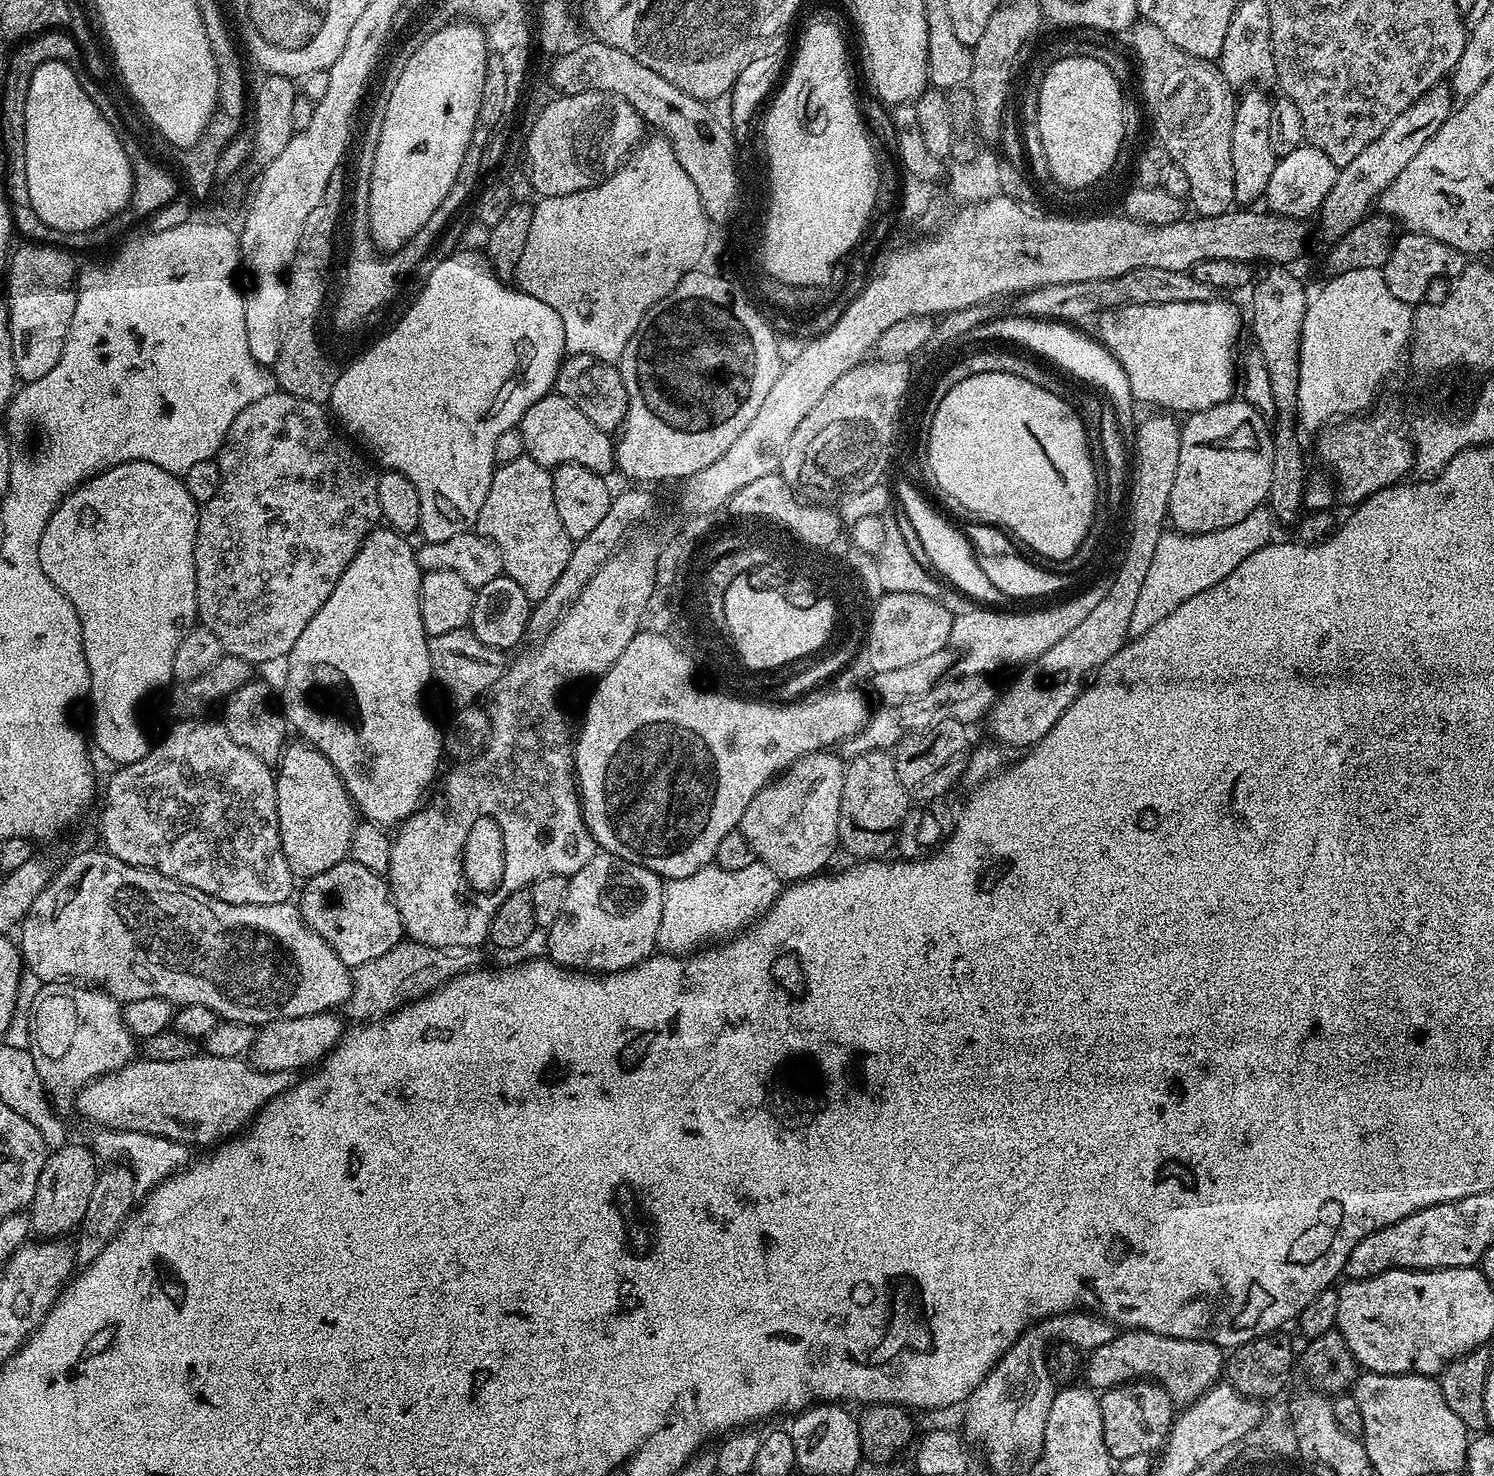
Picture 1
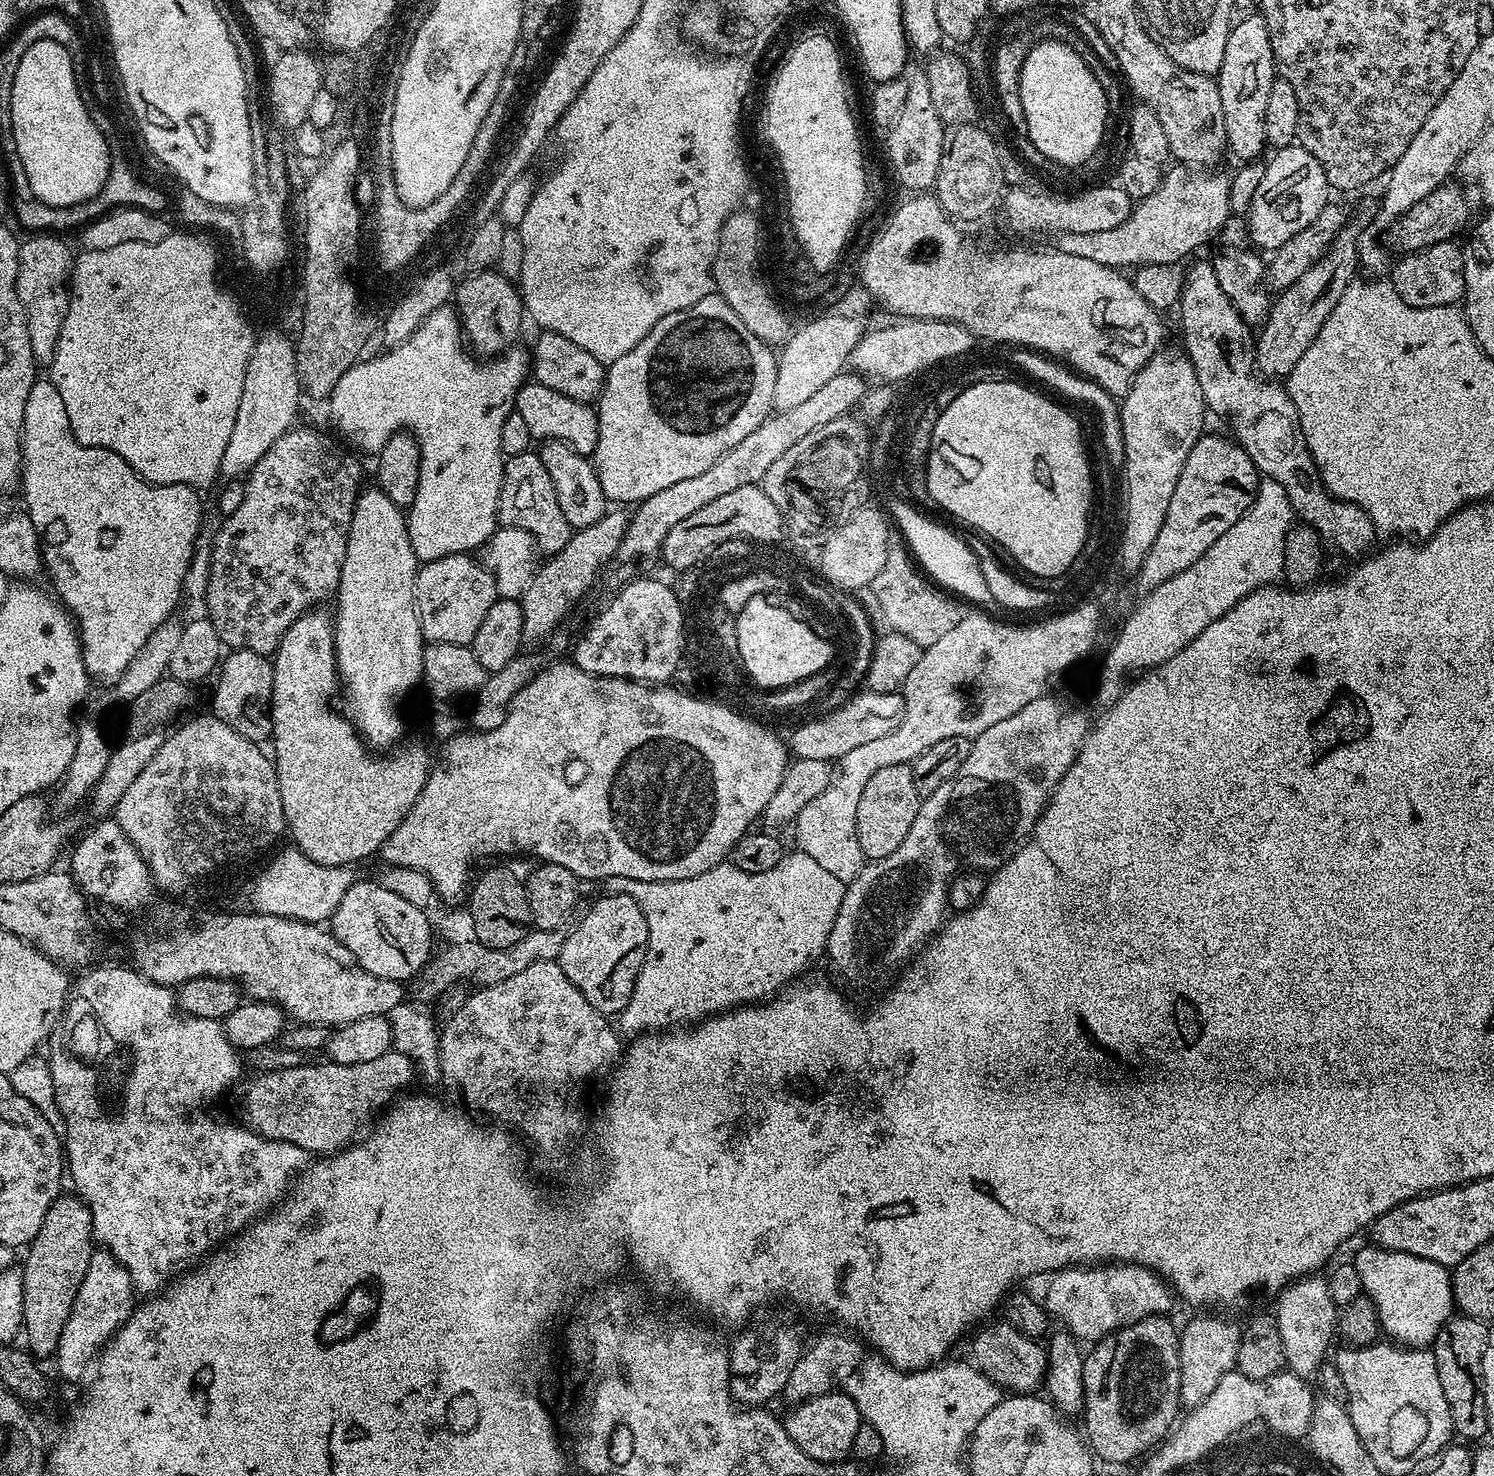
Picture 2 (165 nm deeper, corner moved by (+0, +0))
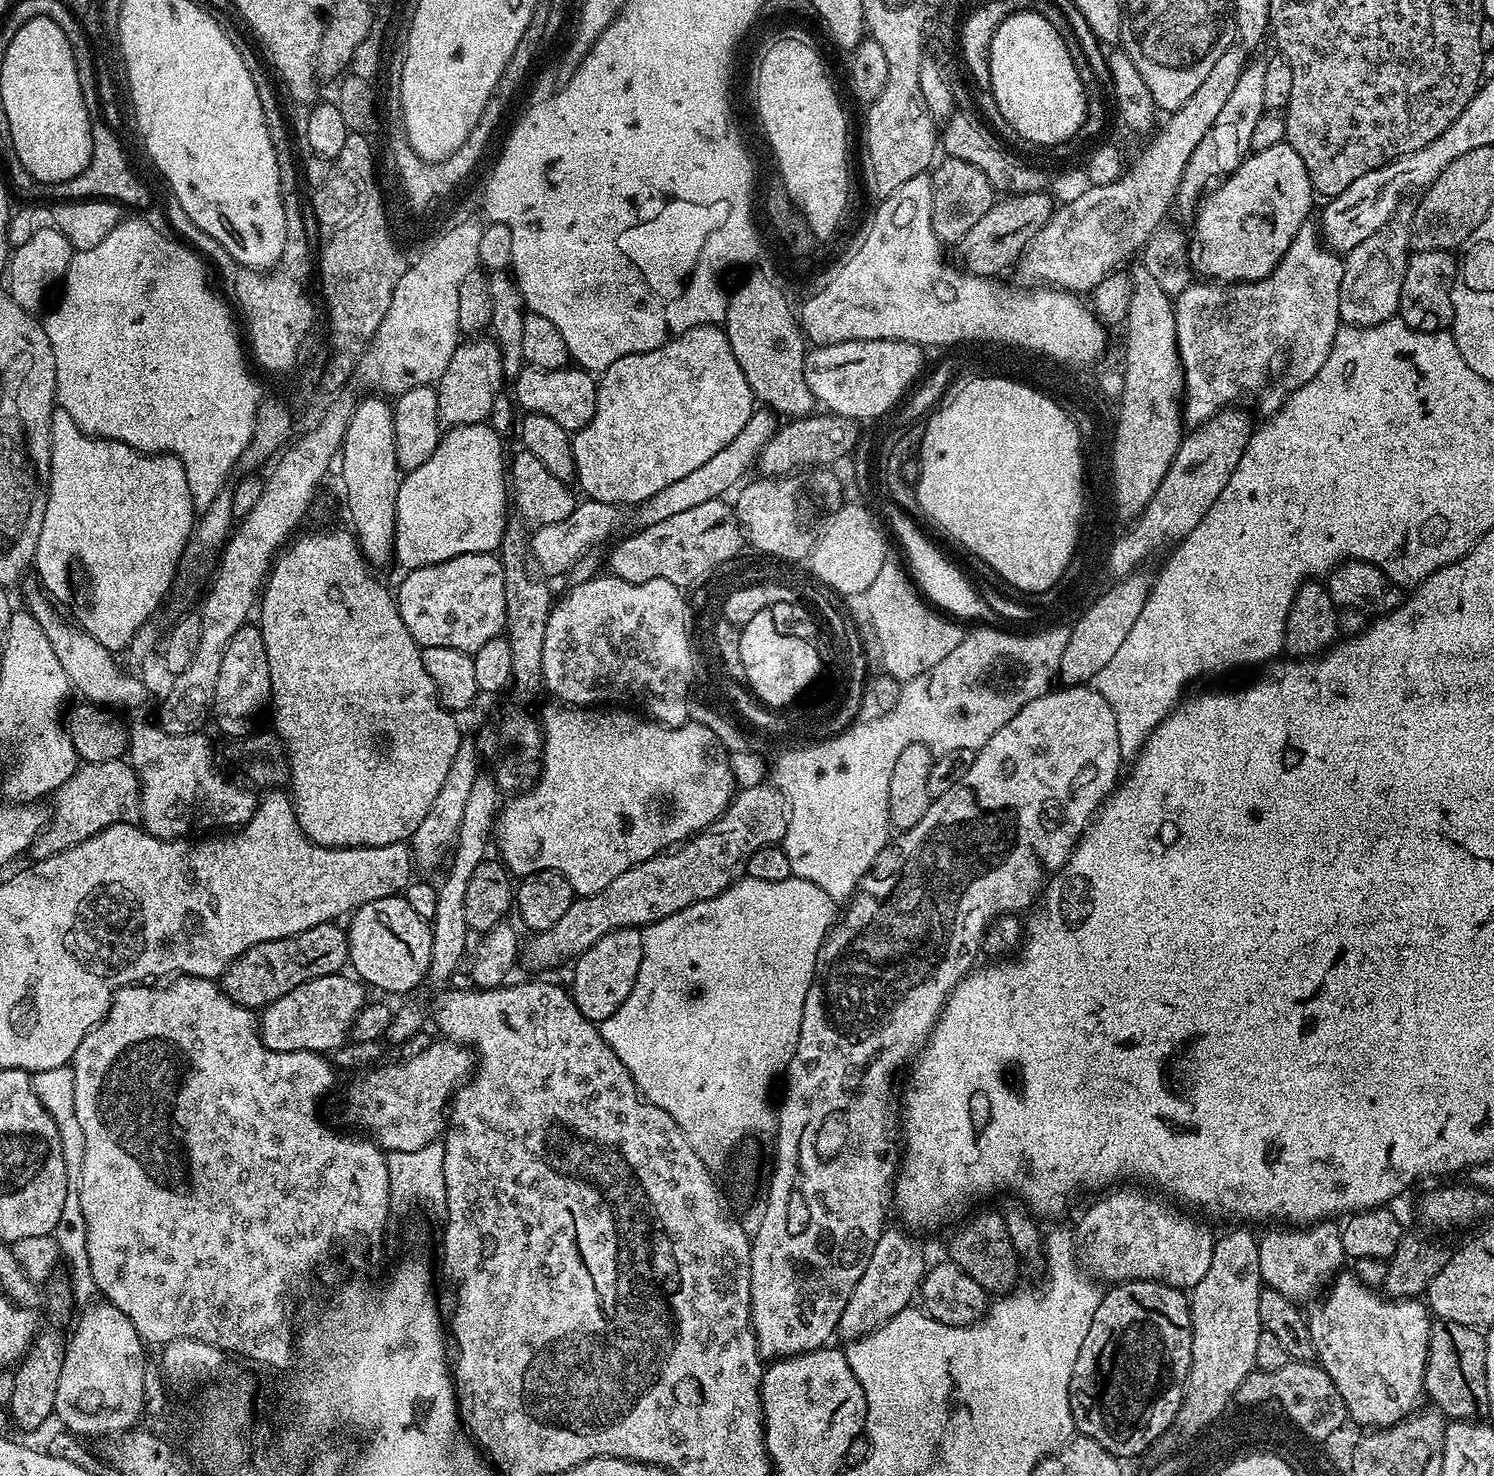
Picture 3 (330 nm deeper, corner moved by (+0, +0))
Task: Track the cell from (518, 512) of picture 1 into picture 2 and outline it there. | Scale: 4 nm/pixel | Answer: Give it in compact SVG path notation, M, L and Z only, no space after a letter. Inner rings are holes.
M529 450L505 459L498 520L501 525L529 532L536 540L537 549L544 554L556 553L570 541L574 529L566 522L558 506L558 497L554 494L554 482L550 482L550 474L546 474L546 466L542 466L535 451Z

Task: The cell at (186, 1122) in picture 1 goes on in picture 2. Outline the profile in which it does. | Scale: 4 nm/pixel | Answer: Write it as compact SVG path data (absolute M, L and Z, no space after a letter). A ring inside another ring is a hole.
M395 1051L382 1054L382 1058L374 1058L374 1062L354 1062L354 1066L323 1063L296 1064L293 1068L276 1068L273 1072L256 1074L261 1076L254 1077L245 1086L244 1097L240 1100L247 1127L267 1140L290 1142L309 1154L334 1154L353 1143L361 1135L360 1127L381 1110L387 1109L407 1089L404 1087L414 1075L412 1060Z

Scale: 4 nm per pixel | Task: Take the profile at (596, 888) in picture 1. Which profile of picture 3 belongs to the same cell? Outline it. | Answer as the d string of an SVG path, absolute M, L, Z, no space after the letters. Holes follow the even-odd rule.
M619 928L594 942L594 946L586 949L576 957L570 983L570 995L576 1003L576 1009L587 1020L599 1022L610 1018L622 1002L630 994L634 986L634 978L638 978L638 966L642 966L642 946L644 937L639 928Z

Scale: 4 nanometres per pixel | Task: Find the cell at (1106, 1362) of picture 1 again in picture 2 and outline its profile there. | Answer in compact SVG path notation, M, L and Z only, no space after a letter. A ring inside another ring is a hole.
M1012 1323L987 1324L979 1329L980 1333L977 1331L971 1337L971 1340L973 1339L971 1363L980 1369L983 1376L993 1380L1001 1390L1011 1390L1016 1394L1035 1393L1036 1387L1040 1388L1048 1375L1048 1353L1045 1345L1023 1336Z

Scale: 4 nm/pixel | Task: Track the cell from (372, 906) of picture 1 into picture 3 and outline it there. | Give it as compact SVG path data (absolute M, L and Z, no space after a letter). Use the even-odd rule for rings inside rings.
M403 895L366 902L351 913L348 922L348 964L369 989L412 992L426 980L432 966L432 926L429 921L414 914L410 902L406 902Z

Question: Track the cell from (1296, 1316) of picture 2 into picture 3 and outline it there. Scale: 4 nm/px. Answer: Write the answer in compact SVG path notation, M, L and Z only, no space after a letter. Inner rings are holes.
M1317 1222L1307 1226L1272 1226L1265 1236L1259 1237L1258 1266L1261 1281L1280 1294L1291 1297L1296 1302L1319 1297L1326 1285L1345 1267L1346 1257L1342 1246L1341 1225L1336 1222Z

